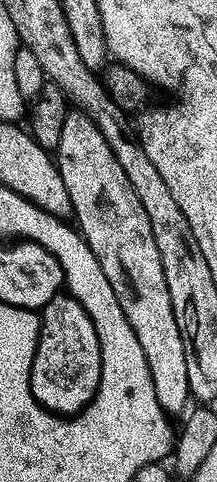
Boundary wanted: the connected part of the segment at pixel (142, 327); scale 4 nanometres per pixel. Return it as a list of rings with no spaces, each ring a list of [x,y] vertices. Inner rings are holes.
[[[67,112],[64,127],[60,130],[56,164],[68,191],[76,228],[88,243],[92,255],[96,255],[104,275],[108,275],[108,283],[112,283],[112,291],[128,319],[128,327],[132,327],[140,348],[144,350],[144,359],[148,359],[148,371],[152,375],[152,387],[156,389],[160,407],[170,415],[174,415],[177,409],[185,410],[191,395],[188,366],[184,360],[184,339],[180,339],[176,315],[172,315],[172,299],[168,299],[168,283],[164,279],[160,253],[156,251],[156,239],[152,239],[152,227],[148,223],[148,215],[144,215],[144,207],[140,207],[140,199],[136,199],[136,191],[132,191],[132,183],[128,183],[128,175],[124,175],[120,163],[116,163],[112,147],[108,147],[104,135],[100,135],[96,123],[92,123],[86,113]]]

